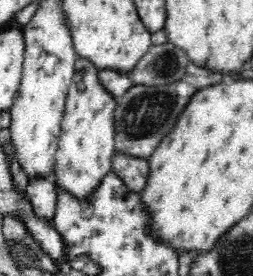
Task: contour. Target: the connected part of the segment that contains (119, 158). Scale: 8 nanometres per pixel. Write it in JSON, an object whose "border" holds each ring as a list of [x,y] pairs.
{"border":[[[116,152],[113,156],[111,168],[134,192],[142,193],[149,184],[150,163],[145,158],[136,158]]]}

